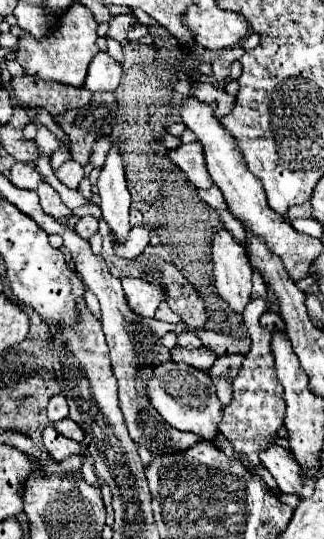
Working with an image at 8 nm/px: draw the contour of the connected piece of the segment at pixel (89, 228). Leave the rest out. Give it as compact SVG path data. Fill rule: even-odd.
M82 216L74 228L82 238L88 240L98 232L98 220L94 216Z

